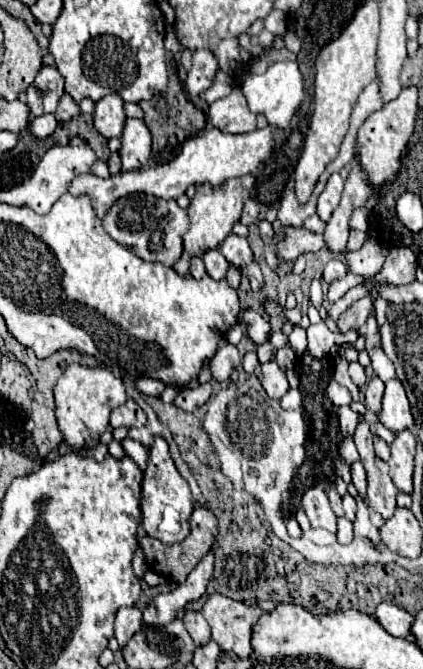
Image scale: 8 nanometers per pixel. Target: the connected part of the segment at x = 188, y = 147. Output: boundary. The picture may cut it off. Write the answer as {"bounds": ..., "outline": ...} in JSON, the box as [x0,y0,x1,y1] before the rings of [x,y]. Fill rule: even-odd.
{"bounds":[69,126,275,218],"outline":[[[267,126],[263,130],[253,130],[247,134],[223,134],[221,130],[211,128],[209,132],[201,132],[201,134],[185,140],[179,156],[175,156],[171,162],[157,164],[151,168],[131,170],[131,172],[119,172],[109,178],[99,178],[95,174],[83,174],[71,182],[69,192],[73,196],[81,196],[81,194],[89,196],[95,206],[95,214],[99,218],[103,218],[107,214],[107,210],[111,208],[111,204],[115,204],[115,200],[135,194],[135,192],[153,194],[163,200],[175,200],[181,194],[185,194],[187,186],[191,186],[191,184],[197,186],[197,184],[209,182],[211,186],[221,186],[229,178],[237,178],[237,176],[255,172],[259,162],[271,154],[271,148],[275,144],[271,138],[271,132],[273,132],[273,126]]]}

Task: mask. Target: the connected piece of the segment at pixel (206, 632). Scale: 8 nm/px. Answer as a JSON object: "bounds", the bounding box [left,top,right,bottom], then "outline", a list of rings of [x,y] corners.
{"bounds":[183,610,211,644],"outline":[[[185,610],[183,614],[183,624],[189,632],[189,636],[195,640],[195,644],[205,644],[211,638],[211,628],[201,616],[201,612],[195,610]]]}

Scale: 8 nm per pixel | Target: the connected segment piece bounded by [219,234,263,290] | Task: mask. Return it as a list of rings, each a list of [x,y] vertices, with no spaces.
[[[229,234],[229,236],[223,240],[223,244],[219,246],[219,250],[221,250],[221,254],[227,258],[227,262],[229,262],[231,266],[239,268],[241,274],[251,280],[253,290],[259,290],[259,288],[261,288],[263,276],[261,276],[259,264],[255,262],[255,256],[253,256],[253,250],[251,250],[247,238]]]

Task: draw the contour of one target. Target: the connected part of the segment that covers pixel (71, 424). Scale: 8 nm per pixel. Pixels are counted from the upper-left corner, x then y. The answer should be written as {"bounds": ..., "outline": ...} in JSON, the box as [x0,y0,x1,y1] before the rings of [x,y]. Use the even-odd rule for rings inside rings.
{"bounds":[55,364,127,452],"outline":[[[79,364],[67,366],[55,386],[55,418],[63,440],[79,452],[93,448],[93,435],[104,433],[109,426],[111,410],[121,406],[125,400],[127,396],[121,378],[115,378],[107,368],[85,368]]]}

